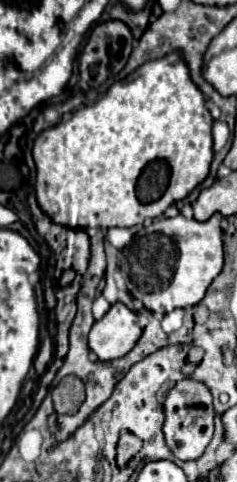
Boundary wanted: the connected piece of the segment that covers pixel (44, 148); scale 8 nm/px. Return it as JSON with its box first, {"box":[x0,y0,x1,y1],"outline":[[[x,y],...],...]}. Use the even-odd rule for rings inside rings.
{"box":[33,52,213,228],"outline":[[[171,52],[159,60],[151,60],[145,62],[141,68],[137,68],[133,74],[129,74],[125,80],[115,82],[107,94],[95,104],[95,106],[85,106],[77,112],[73,112],[73,116],[69,120],[63,120],[61,124],[47,128],[39,134],[39,138],[35,140],[33,146],[33,160],[37,166],[37,184],[35,184],[35,192],[37,192],[37,202],[41,206],[41,210],[59,226],[67,226],[67,228],[129,228],[129,226],[137,226],[143,224],[143,220],[147,218],[157,218],[161,216],[171,204],[175,204],[177,200],[183,200],[185,196],[191,194],[191,190],[195,186],[199,186],[207,174],[209,174],[209,164],[213,160],[213,140],[211,140],[211,124],[213,118],[209,114],[209,110],[205,108],[205,100],[201,90],[191,82],[189,78],[189,70],[185,66],[185,62],[181,60],[181,56],[177,52]]]}

